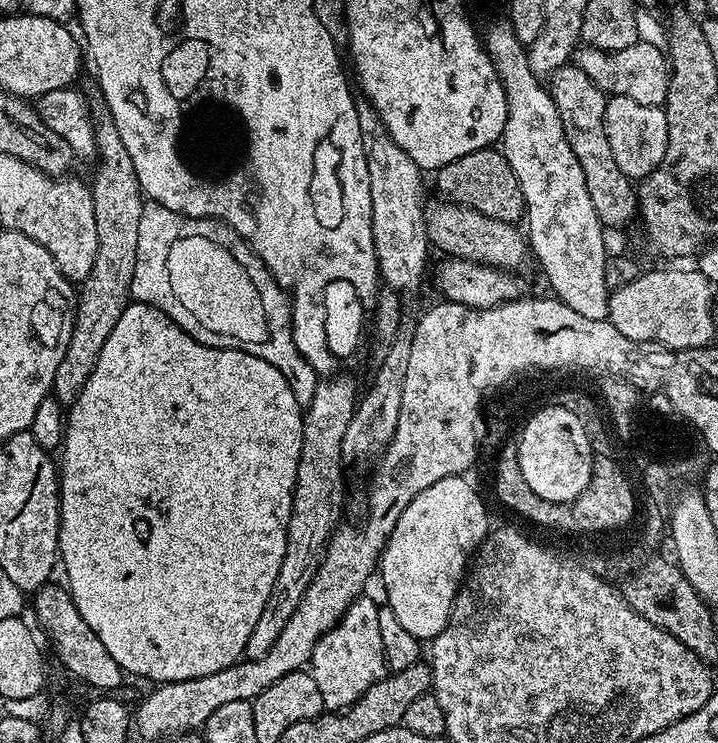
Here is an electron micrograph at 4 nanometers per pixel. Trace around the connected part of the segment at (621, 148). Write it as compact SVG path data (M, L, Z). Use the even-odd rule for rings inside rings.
M609 95L606 114L604 115L604 125L606 126L606 136L610 138L610 151L618 162L618 170L622 170L622 174L626 174L629 180L639 182L647 178L662 162L668 145L666 114L663 107L643 105L633 98Z

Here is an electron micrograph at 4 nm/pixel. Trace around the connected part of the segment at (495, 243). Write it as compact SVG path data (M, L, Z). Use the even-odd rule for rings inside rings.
M439 202L431 205L427 213L428 238L452 258L463 258L477 262L487 262L505 270L516 270L516 267L530 256L530 245L523 231L519 232L516 224L507 224L490 218L473 208L457 206L451 202Z

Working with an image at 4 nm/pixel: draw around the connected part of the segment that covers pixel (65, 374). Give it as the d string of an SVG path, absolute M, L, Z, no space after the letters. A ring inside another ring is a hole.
M97 107L94 112L96 125L96 177L90 180L92 201L94 202L94 226L98 226L98 254L94 258L94 270L79 285L76 298L76 321L70 334L70 346L66 346L66 354L62 354L62 362L58 362L58 370L54 370L54 382L51 395L62 406L71 406L78 398L82 386L86 386L86 378L94 374L94 366L98 366L98 354L102 354L102 346L106 346L106 338L110 338L110 330L118 326L118 318L128 308L132 300L132 279L134 266L138 256L138 222L142 218L142 210L146 197L140 190L138 174L134 174L134 164L130 162L130 154L126 154L126 146L122 146L122 134L112 121L107 107Z

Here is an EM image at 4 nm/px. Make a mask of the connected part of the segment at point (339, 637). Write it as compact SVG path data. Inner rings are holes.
M363 596L355 600L347 608L347 613L333 626L329 632L322 634L313 647L310 671L318 690L322 693L322 702L329 712L338 712L349 708L363 692L370 690L379 680L386 675L384 662L384 647L382 646L382 629L378 627L379 603L375 603L370 596Z

